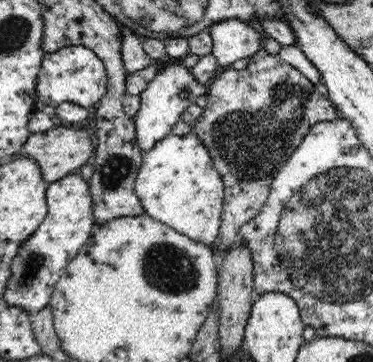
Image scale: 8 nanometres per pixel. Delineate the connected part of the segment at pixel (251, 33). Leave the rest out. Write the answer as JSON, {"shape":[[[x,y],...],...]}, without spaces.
{"shape":[[[238,18],[215,21],[206,31],[211,35],[219,70],[231,67],[238,59],[252,57],[261,48],[260,32]]]}

